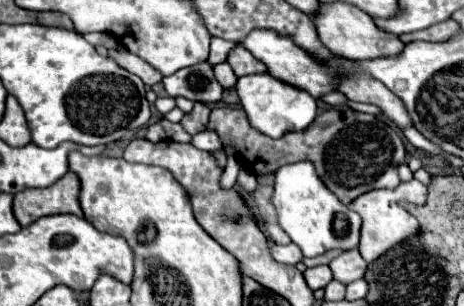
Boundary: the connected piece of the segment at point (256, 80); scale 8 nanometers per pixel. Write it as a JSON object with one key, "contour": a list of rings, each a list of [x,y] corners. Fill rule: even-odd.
{"contour":[[[268,71],[240,77],[236,83],[236,91],[238,91],[240,103],[250,119],[250,125],[254,125],[254,129],[258,129],[260,133],[264,133],[272,139],[278,139],[290,131],[306,129],[314,121],[316,111],[318,111],[316,99],[310,93],[272,77],[272,73],[268,73]]]}

